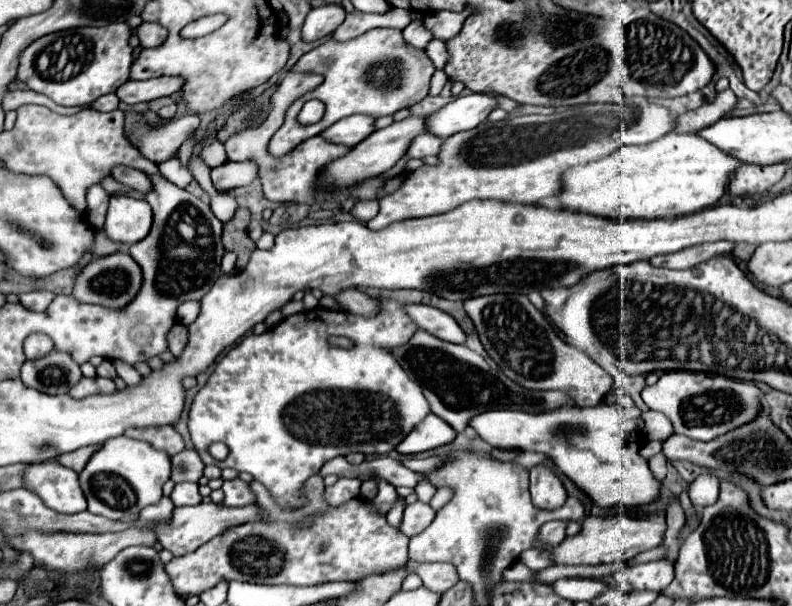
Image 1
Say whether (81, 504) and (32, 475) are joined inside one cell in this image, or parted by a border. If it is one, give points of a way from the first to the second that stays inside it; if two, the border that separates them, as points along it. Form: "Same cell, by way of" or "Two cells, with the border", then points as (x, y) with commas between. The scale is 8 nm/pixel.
Same cell, by way of (61, 502), (38, 489)

